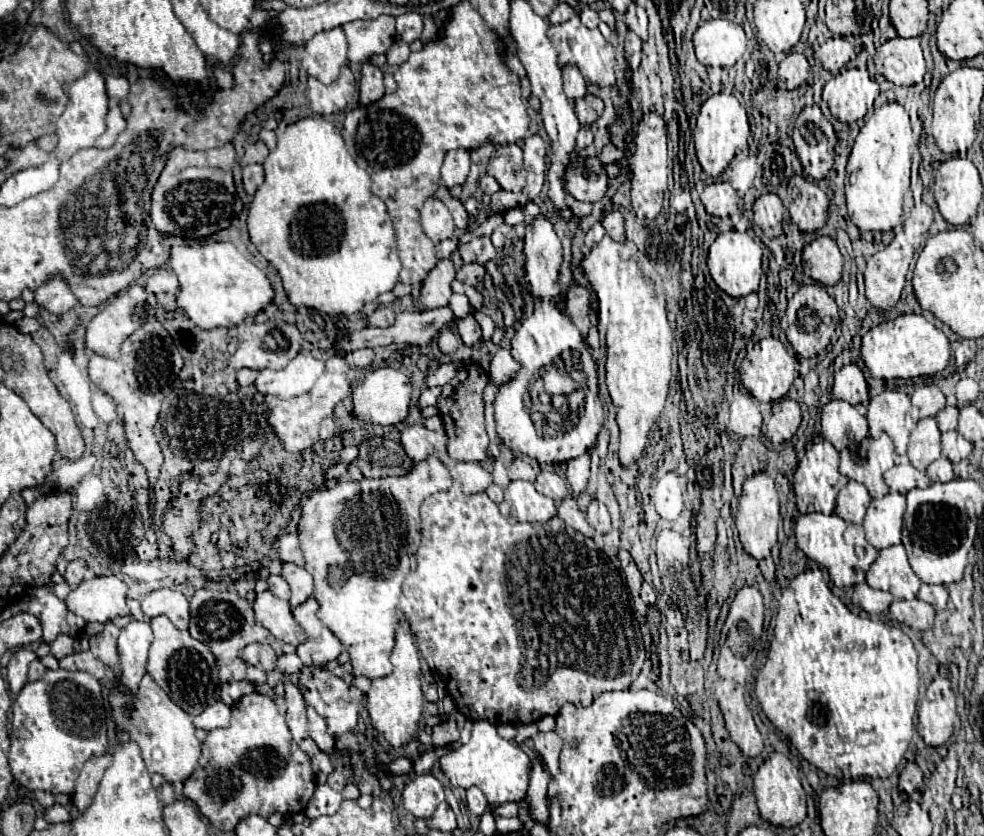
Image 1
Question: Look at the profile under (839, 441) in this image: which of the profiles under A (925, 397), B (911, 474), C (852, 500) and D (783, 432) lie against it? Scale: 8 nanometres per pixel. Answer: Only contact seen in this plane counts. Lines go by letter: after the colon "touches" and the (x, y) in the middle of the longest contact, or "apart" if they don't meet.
A: apart
B: apart
C: apart
D: apart

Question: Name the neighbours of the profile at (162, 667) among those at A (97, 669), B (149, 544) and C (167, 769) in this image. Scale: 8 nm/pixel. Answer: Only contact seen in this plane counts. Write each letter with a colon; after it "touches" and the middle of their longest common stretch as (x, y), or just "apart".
A: apart
B: apart
C: touches (168, 696)

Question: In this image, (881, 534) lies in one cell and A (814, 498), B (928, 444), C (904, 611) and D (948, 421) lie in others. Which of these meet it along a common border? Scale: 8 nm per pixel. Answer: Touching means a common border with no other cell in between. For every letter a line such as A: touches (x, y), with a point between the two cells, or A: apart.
A: apart
B: apart
C: apart
D: apart

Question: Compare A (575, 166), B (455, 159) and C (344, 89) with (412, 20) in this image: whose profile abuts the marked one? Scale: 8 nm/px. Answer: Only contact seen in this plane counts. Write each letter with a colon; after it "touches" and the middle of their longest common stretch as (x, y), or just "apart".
A: apart
B: apart
C: apart

